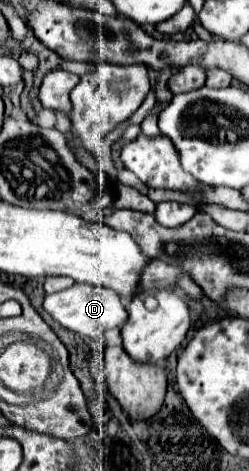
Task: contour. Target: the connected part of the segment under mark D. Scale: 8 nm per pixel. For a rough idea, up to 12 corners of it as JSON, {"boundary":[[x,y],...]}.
{"boundary":[[73,284],[47,294],[45,310],[67,330],[101,340],[127,312],[119,294]]}

